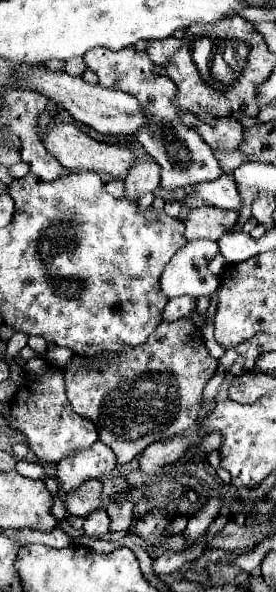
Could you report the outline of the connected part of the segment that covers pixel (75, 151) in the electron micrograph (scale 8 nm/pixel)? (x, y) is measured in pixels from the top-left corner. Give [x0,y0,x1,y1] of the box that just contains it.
[42,125,136,179]

